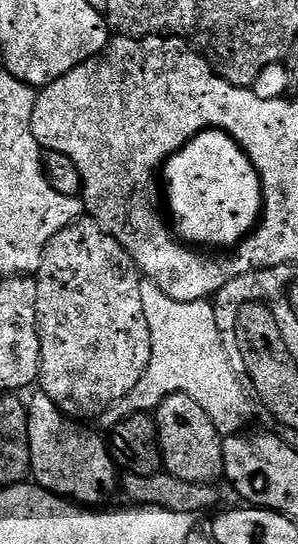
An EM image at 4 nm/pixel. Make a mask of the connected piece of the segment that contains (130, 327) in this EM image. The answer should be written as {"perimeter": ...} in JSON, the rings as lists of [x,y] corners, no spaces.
{"perimeter":[[[81,218],[75,220],[70,226],[66,226],[62,230],[58,230],[58,234],[54,234],[54,238],[50,238],[50,242],[46,246],[44,251],[44,257],[42,258],[42,266],[40,271],[35,273],[34,279],[36,285],[38,286],[38,326],[40,327],[40,378],[38,381],[39,391],[46,393],[50,398],[50,402],[57,404],[64,413],[65,416],[69,418],[80,418],[76,416],[92,416],[92,418],[99,418],[106,409],[111,406],[114,402],[118,402],[122,398],[126,398],[126,394],[130,394],[130,390],[134,390],[134,386],[138,386],[138,378],[142,378],[142,374],[146,374],[146,366],[150,362],[150,326],[146,322],[146,310],[142,310],[142,294],[140,293],[140,282],[141,275],[137,271],[136,263],[128,257],[126,250],[120,243],[113,238],[106,230],[102,230],[102,226],[98,226],[98,222],[91,218]]]}

